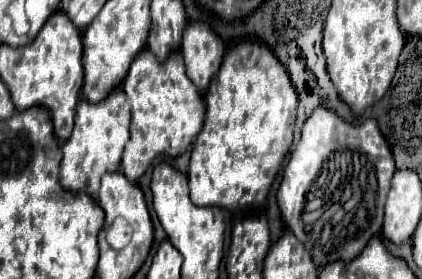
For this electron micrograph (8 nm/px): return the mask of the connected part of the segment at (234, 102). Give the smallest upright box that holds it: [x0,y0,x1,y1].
[189,42,297,210]

